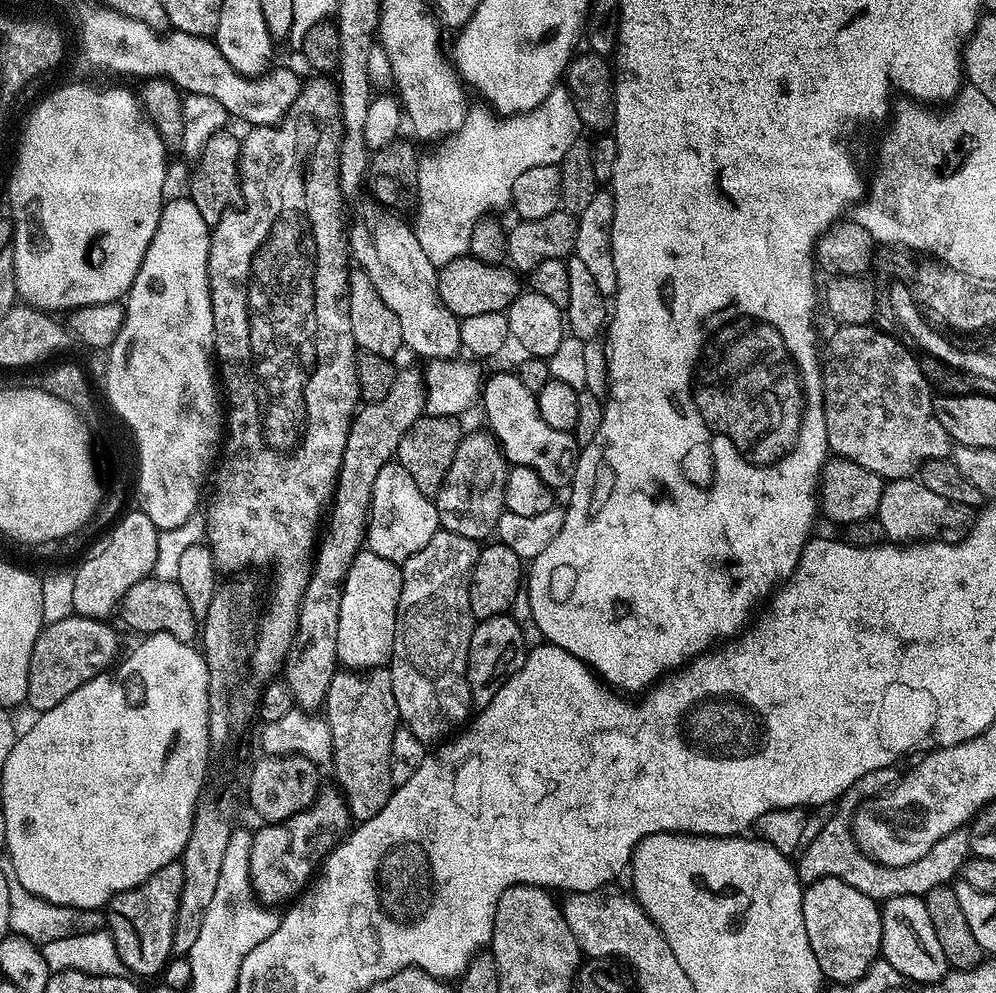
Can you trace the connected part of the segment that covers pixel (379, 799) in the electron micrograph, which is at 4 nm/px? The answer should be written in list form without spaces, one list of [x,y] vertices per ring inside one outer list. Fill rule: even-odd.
[[[379,666],[367,670],[337,670],[334,682],[330,682],[328,697],[322,709],[330,726],[332,739],[331,771],[336,771],[339,791],[348,804],[348,814],[353,821],[359,822],[374,818],[382,806],[392,797],[394,785],[390,778],[390,742],[401,723],[398,702],[394,702],[392,673],[387,667]]]

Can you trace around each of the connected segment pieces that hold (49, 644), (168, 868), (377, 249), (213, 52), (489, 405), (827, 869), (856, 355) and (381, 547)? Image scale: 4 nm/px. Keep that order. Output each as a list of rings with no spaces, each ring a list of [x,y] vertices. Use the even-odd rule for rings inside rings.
[[[67,615],[53,624],[52,621],[45,623],[44,630],[40,633],[38,642],[34,642],[34,650],[30,654],[26,704],[36,714],[58,706],[58,702],[62,702],[62,698],[70,698],[70,694],[74,694],[78,686],[109,671],[121,655],[120,640],[108,622],[91,620],[89,616]]]
[[[183,863],[167,864],[146,882],[142,882],[136,888],[119,892],[108,901],[106,928],[112,933],[114,942],[118,946],[118,954],[129,973],[137,972],[137,974],[132,973],[137,977],[159,977],[163,973],[164,965],[173,955],[172,935],[175,934],[183,881]]]
[[[371,206],[357,218],[350,230],[350,256],[359,271],[374,282],[374,290],[382,294],[382,302],[398,317],[402,326],[404,348],[429,360],[451,360],[462,352],[461,321],[438,298],[437,265],[426,258],[426,250],[418,243],[415,227],[398,220],[391,211]]]
[[[112,9],[99,11],[83,28],[81,25],[80,35],[88,46],[88,56],[104,64],[107,73],[115,69],[120,76],[169,80],[181,93],[206,94],[206,98],[214,98],[214,102],[226,106],[229,117],[236,119],[237,116],[248,126],[279,125],[300,94],[302,79],[288,68],[276,66],[257,78],[243,76],[222,58],[222,50],[215,39],[175,30],[163,32]]]
[[[515,371],[496,372],[492,377],[485,379],[482,384],[482,404],[484,400],[484,416],[488,419],[487,427],[491,435],[495,436],[496,443],[504,451],[504,459],[512,466],[524,466],[534,470],[542,482],[546,482],[553,490],[560,488],[567,489],[572,483],[572,475],[576,472],[576,457],[578,455],[578,445],[576,437],[572,432],[554,430],[554,426],[548,425],[543,420],[542,414],[538,414],[538,402],[535,392],[526,390],[522,382],[516,376]]]
[[[895,767],[870,770],[870,774],[862,774],[858,782],[849,788],[840,798],[836,813],[816,832],[816,837],[807,841],[806,847],[798,856],[798,871],[805,885],[813,884],[822,878],[838,878],[846,882],[846,886],[854,886],[854,890],[862,890],[872,900],[883,902],[899,896],[924,897],[927,892],[943,884],[951,885],[961,875],[964,863],[970,859],[968,850],[968,833],[964,830],[950,832],[943,836],[922,858],[910,862],[906,866],[886,866],[873,859],[856,841],[852,820],[861,803],[869,799],[870,791],[879,794],[895,786],[898,772]]]
[[[833,327],[828,348],[826,344],[822,371],[828,447],[839,459],[858,462],[886,482],[907,480],[928,460],[951,457],[954,442],[938,422],[934,388],[932,392],[923,366],[916,361],[917,353],[903,339],[895,340],[876,327]],[[836,388],[856,388],[856,393],[844,397]]]
[[[393,462],[382,466],[374,482],[368,511],[367,551],[382,554],[382,558],[390,558],[390,562],[403,565],[405,560],[418,554],[418,550],[422,550],[422,546],[426,546],[438,531],[441,531],[440,519],[433,497],[422,494],[414,478],[410,478],[400,464]]]

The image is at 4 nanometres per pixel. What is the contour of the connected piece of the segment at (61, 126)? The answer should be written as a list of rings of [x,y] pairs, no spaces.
[[[68,88],[57,92],[36,112],[32,128],[28,128],[28,140],[24,140],[24,156],[20,156],[20,168],[16,168],[16,180],[12,180],[12,204],[16,204],[14,231],[10,239],[10,251],[14,258],[14,278],[16,294],[23,303],[39,308],[49,314],[58,314],[82,306],[94,306],[106,302],[117,302],[127,297],[132,289],[134,278],[146,258],[146,250],[158,230],[158,218],[166,203],[164,196],[164,179],[168,176],[168,152],[160,131],[152,124],[151,117],[144,109],[142,100],[132,100],[135,91],[128,88]]]

